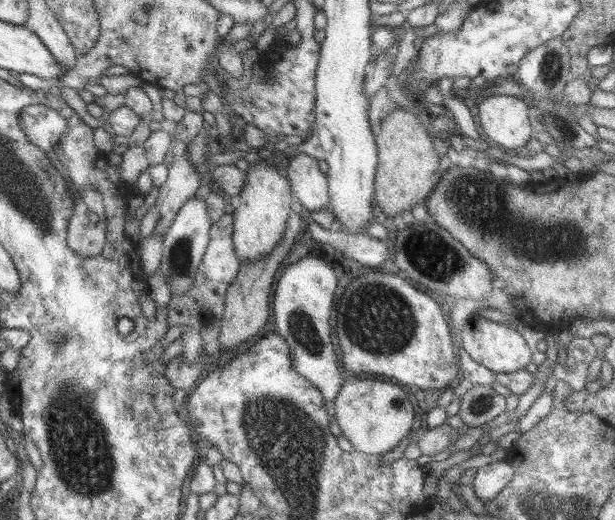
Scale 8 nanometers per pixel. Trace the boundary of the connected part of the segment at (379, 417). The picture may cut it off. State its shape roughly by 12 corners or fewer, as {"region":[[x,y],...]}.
{"region":[[347,377],[332,403],[352,449],[384,454],[411,434],[398,384]]}

